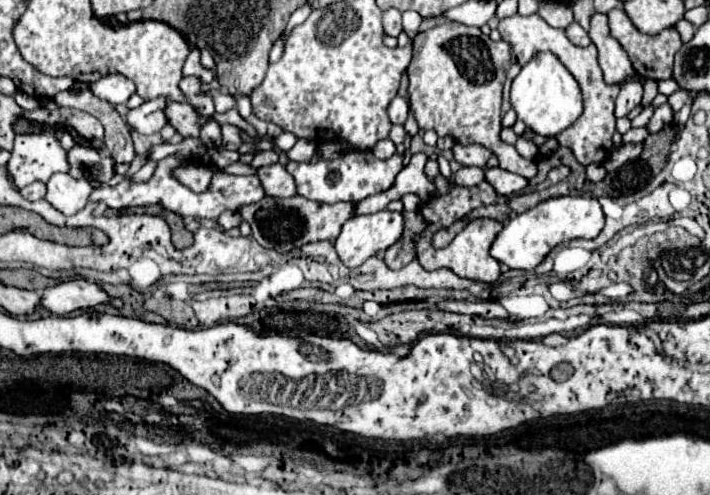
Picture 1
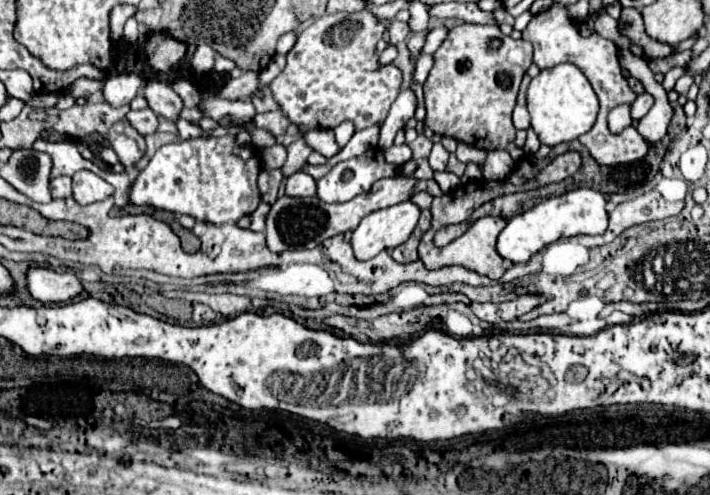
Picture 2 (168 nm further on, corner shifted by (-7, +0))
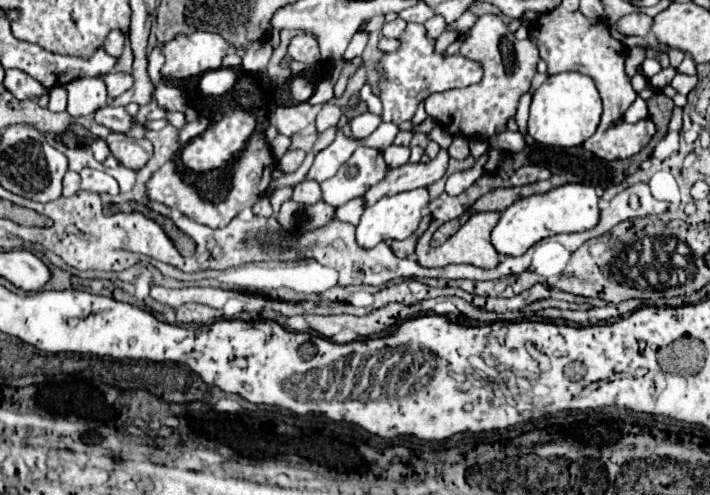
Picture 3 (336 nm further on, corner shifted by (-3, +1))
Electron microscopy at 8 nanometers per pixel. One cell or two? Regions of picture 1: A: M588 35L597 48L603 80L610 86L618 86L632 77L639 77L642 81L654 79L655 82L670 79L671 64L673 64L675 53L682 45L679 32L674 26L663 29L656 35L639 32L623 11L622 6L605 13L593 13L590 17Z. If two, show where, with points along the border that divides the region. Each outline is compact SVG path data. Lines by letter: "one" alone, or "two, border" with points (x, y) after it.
A: two, border (607, 12), (609, 33), (628, 56), (636, 76)

